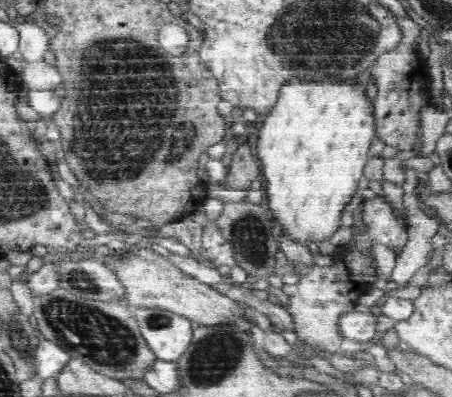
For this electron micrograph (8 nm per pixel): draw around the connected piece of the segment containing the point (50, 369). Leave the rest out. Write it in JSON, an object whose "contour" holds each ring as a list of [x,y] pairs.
{"contour":[[[44,340],[39,343],[35,359],[32,361],[35,376],[42,381],[54,378],[63,371],[69,361],[69,354],[60,345]]]}

